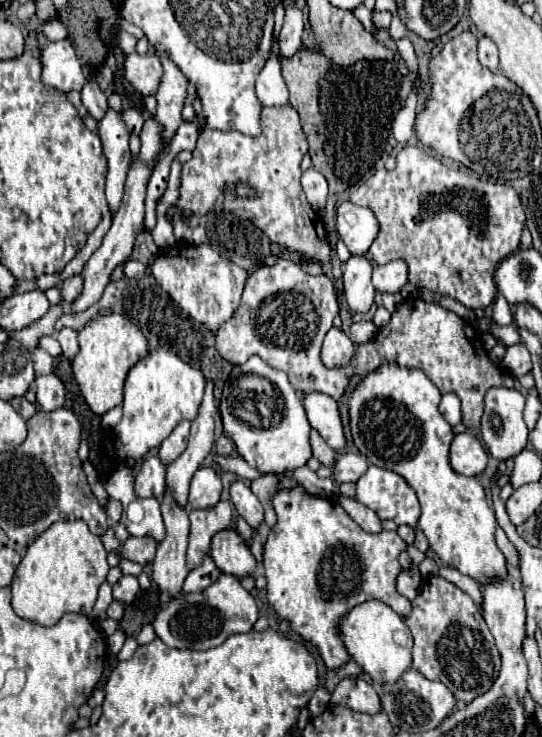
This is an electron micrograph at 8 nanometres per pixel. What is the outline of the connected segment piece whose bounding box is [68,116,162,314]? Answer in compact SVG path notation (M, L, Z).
M146 116L146 122L144 122L144 128L142 128L142 134L140 134L140 140L142 140L142 148L140 148L140 154L138 154L138 160L130 166L128 170L128 176L126 176L126 184L124 184L124 196L122 196L122 204L118 208L118 212L114 214L114 220L112 220L112 228L106 232L104 236L104 242L102 246L90 256L90 260L84 264L84 272L82 272L82 278L84 278L84 290L82 294L68 306L68 312L70 314L78 314L78 312L84 312L86 308L90 308L92 304L96 304L106 288L106 284L110 282L110 276L114 272L116 266L124 264L128 258L130 258L130 250L134 246L134 238L136 234L140 232L140 226L144 226L144 198L146 198L146 184L148 184L148 178L150 178L150 172L152 172L152 166L154 166L154 160L160 152L160 126L158 122L152 118L152 116Z

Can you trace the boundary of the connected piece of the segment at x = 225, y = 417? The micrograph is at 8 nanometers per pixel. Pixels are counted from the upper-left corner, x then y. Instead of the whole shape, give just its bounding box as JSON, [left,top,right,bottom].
[220,356,310,474]

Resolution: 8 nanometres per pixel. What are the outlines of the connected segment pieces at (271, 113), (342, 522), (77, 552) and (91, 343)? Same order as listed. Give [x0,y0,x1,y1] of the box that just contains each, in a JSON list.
[[168,106,330,264],[264,486,412,670],[12,520,110,626],[72,314,148,414]]

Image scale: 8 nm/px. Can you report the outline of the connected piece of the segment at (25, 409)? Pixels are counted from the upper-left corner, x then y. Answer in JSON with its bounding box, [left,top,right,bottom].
[10,396,36,420]

